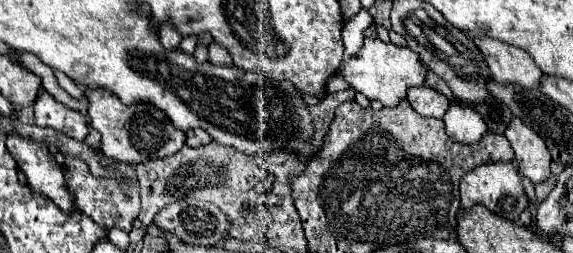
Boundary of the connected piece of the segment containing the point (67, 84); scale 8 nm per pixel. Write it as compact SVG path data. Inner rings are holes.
M54 70L54 74L56 74L56 78L58 78L58 84L60 84L60 86L70 94L70 96L82 96L82 94L84 94L84 86L76 84L74 80L70 80L64 72Z

